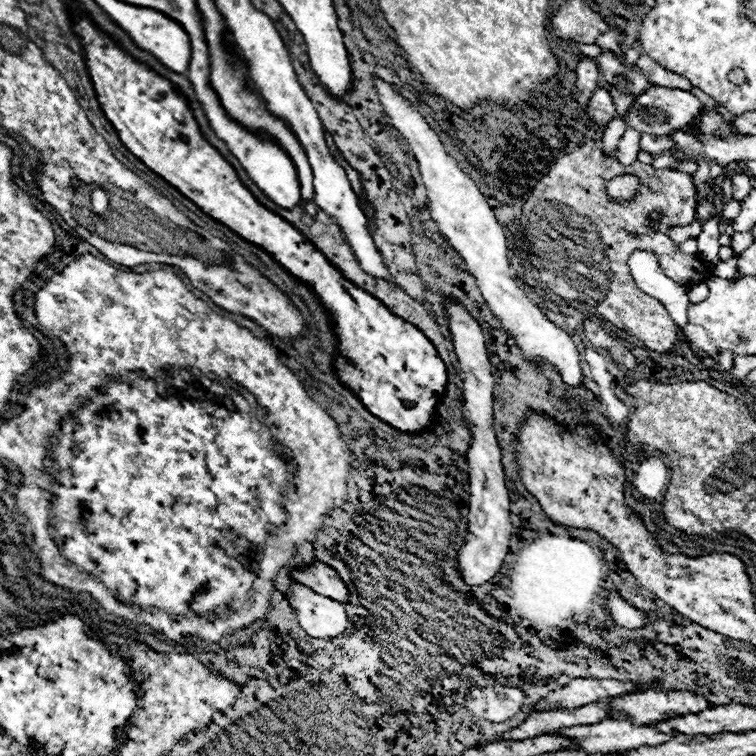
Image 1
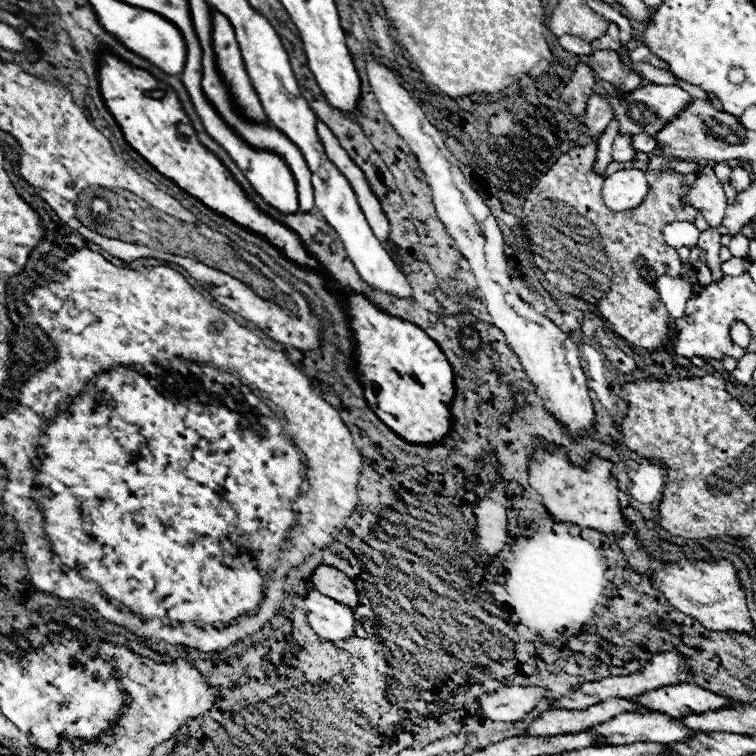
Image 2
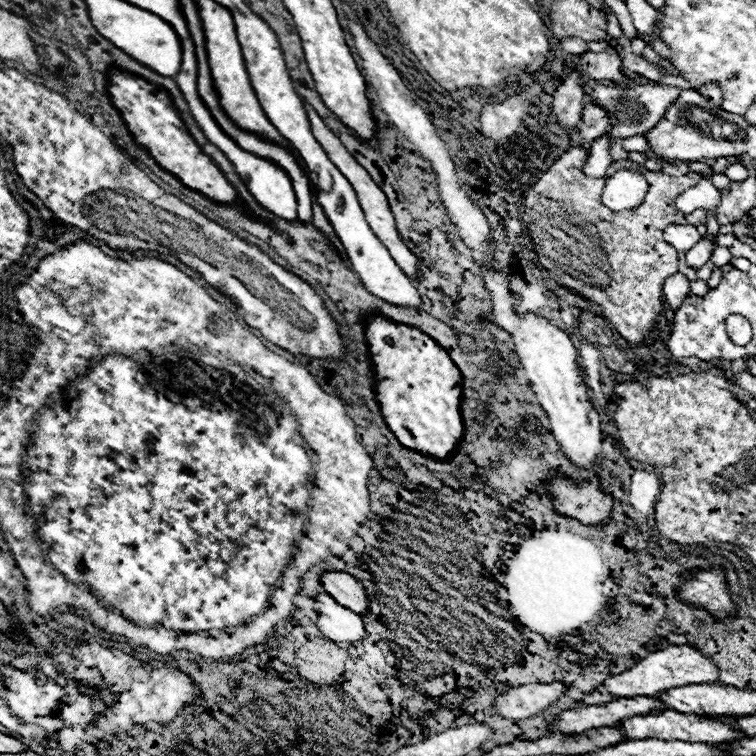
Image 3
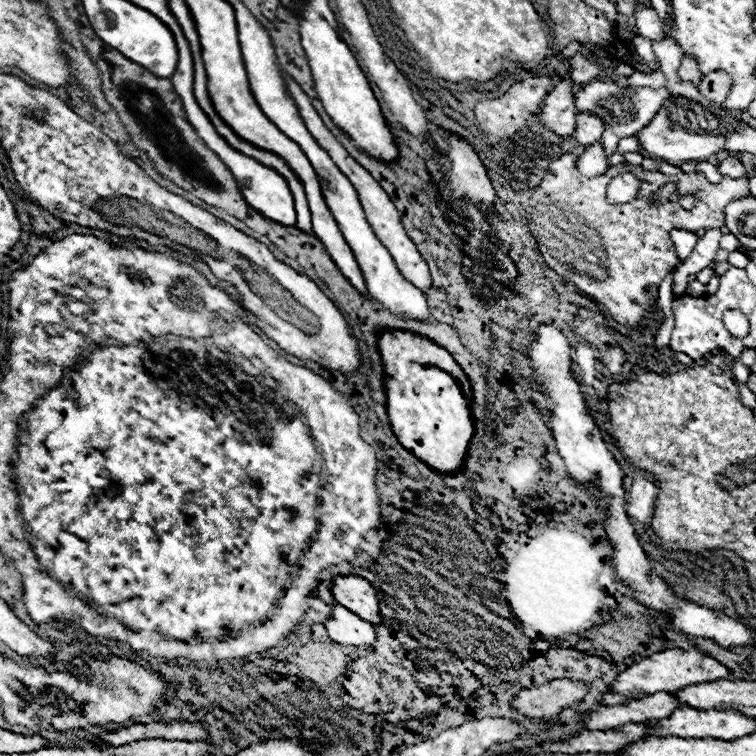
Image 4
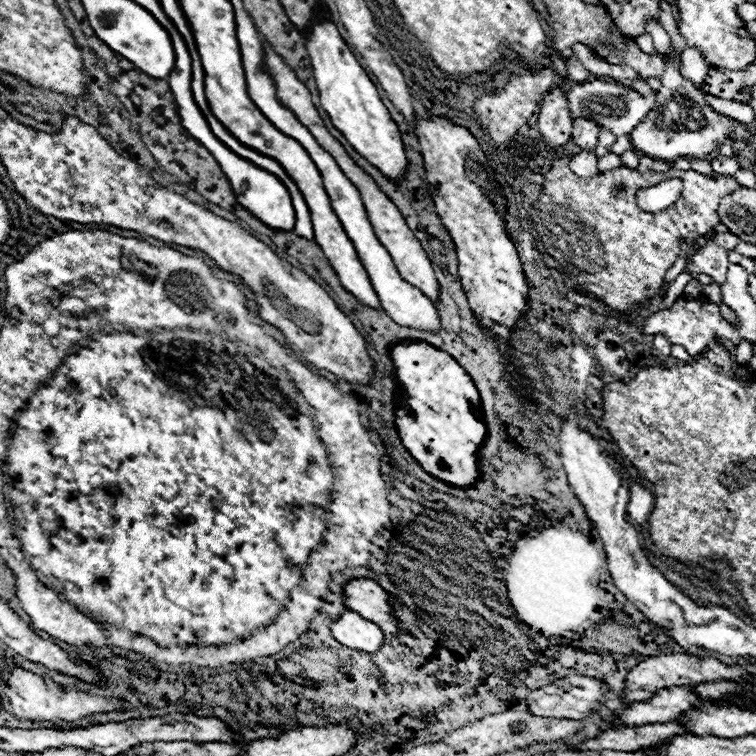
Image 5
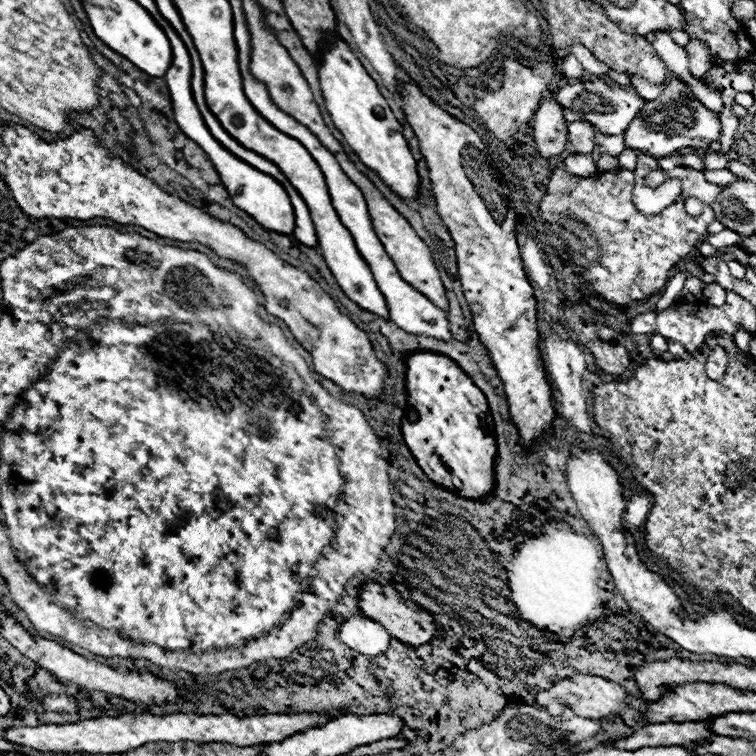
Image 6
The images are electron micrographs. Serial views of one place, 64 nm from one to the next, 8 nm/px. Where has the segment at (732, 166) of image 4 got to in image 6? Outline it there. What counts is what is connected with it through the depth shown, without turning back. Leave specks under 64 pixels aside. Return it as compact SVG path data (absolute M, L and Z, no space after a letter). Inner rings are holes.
M706 152L702 156L702 164L704 164L706 170L722 170L722 168L726 168L728 158L722 156L722 154L718 154L718 152Z

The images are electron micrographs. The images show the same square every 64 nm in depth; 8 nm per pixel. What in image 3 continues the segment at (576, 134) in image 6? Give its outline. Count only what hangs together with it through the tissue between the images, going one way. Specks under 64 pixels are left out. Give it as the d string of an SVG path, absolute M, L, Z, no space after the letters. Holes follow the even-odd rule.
M586 104L582 110L582 120L578 124L580 138L590 144L590 142L598 140L600 136L604 136L608 130L610 130L610 120L608 120L608 114L604 112L604 108L600 108L596 104Z

